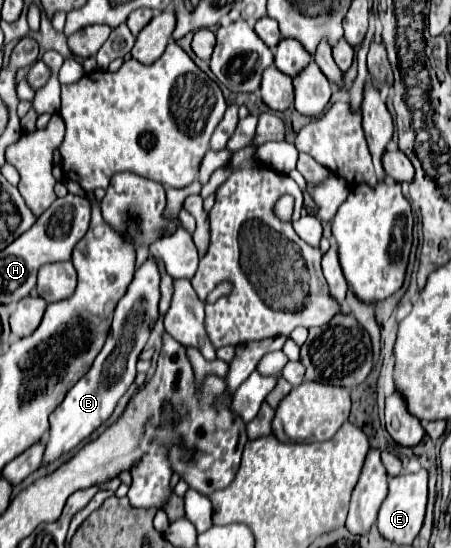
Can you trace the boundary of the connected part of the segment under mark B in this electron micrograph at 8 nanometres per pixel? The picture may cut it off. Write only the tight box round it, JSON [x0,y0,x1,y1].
[43,256,161,464]

